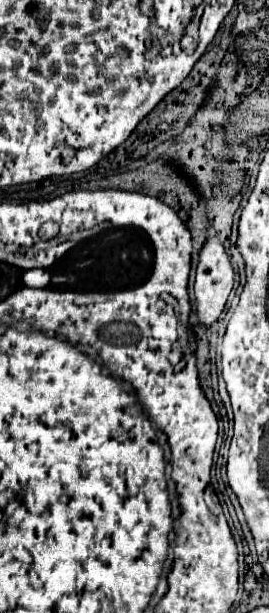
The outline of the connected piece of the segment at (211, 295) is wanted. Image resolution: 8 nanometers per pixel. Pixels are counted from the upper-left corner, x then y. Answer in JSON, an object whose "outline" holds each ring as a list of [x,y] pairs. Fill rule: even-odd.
{"outline":[[[210,237],[202,251],[200,263],[196,269],[196,317],[198,321],[210,329],[210,325],[224,311],[226,299],[232,291],[234,269],[230,265],[230,257],[226,255],[218,237]]]}

